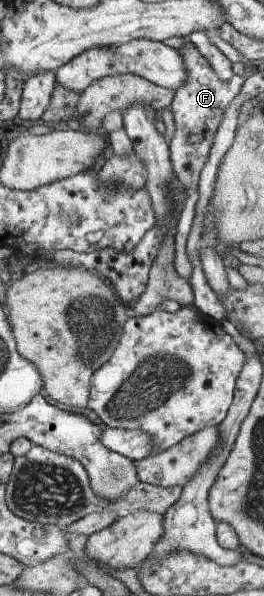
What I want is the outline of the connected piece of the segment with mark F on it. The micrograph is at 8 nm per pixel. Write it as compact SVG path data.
M186 40L178 50L182 57L187 75L184 84L175 90L171 101L171 111L175 120L175 137L170 142L171 163L175 172L176 187L179 191L186 189L196 190L200 170L206 164L214 134L222 122L222 116L234 96L240 92L244 81L243 76L234 75L230 81L224 82L213 73L208 61L199 53L199 50Z

